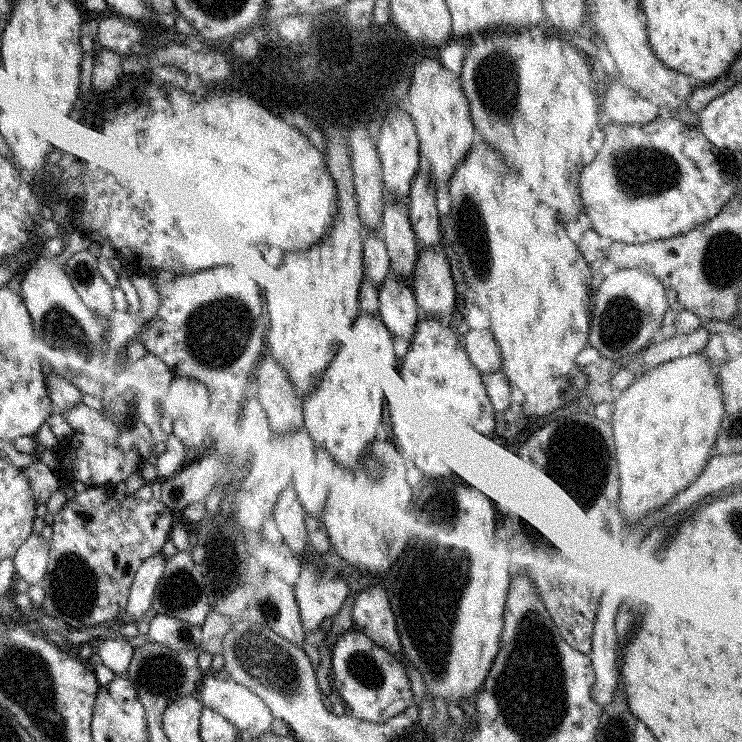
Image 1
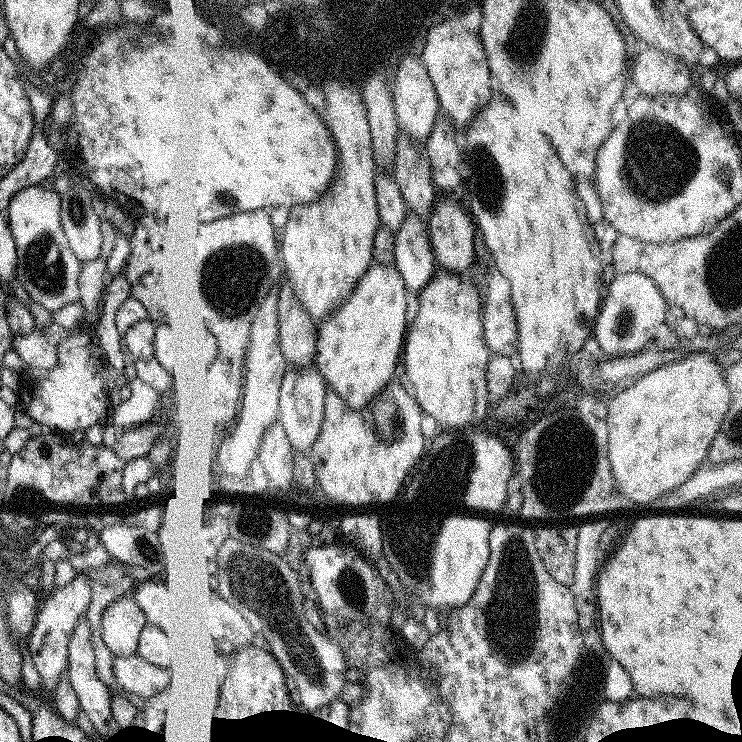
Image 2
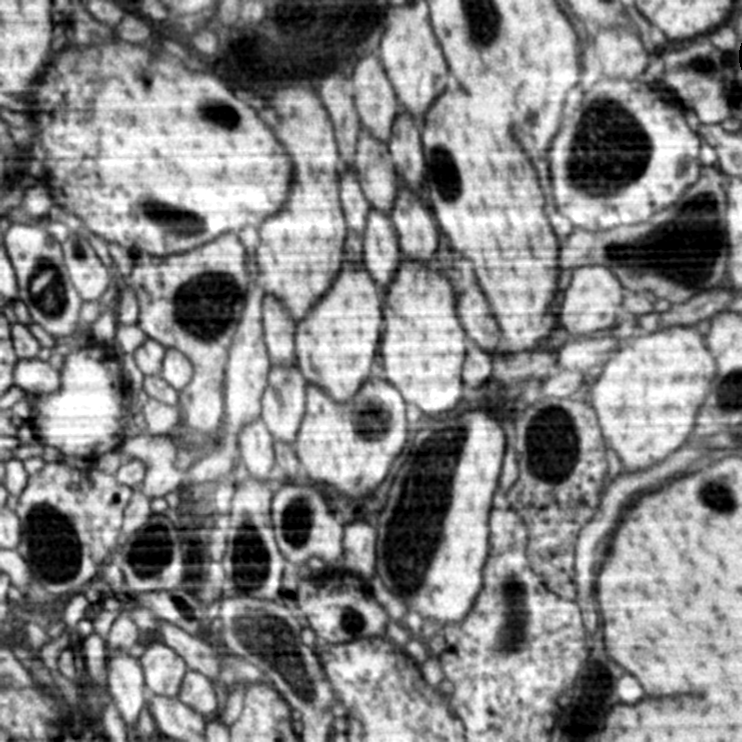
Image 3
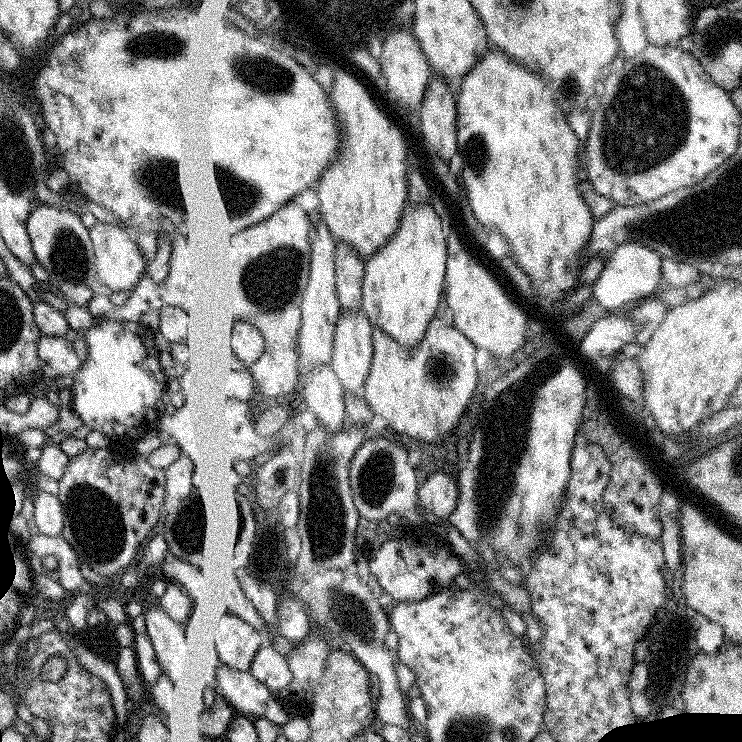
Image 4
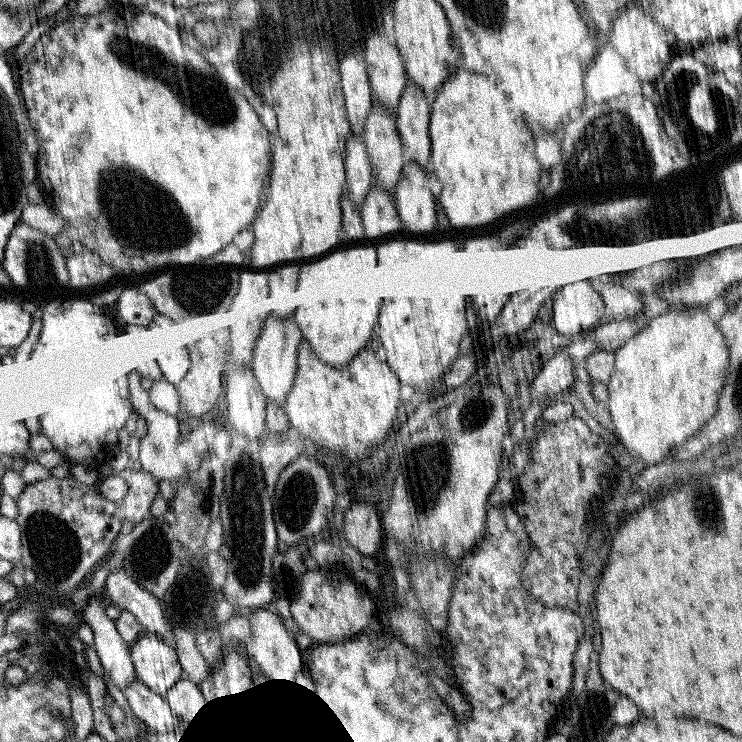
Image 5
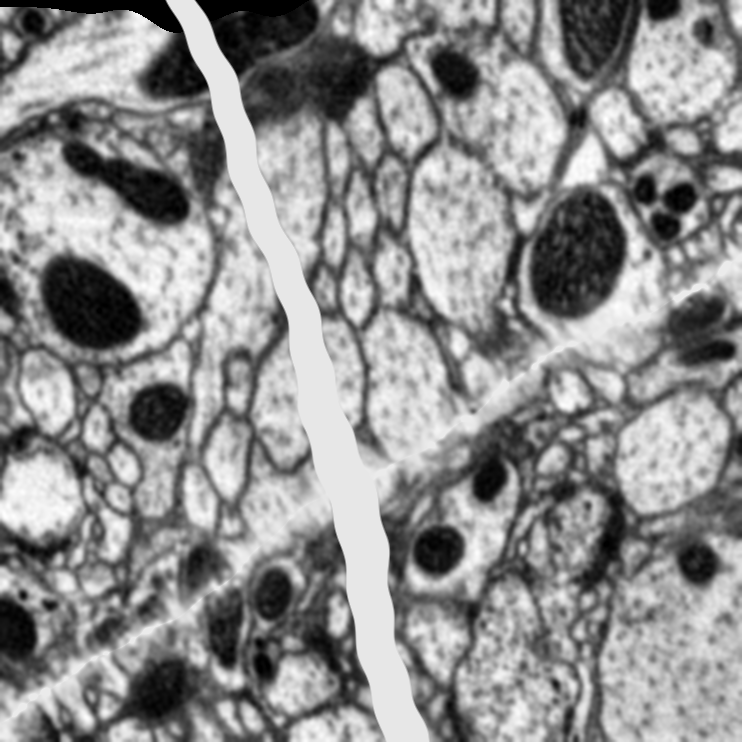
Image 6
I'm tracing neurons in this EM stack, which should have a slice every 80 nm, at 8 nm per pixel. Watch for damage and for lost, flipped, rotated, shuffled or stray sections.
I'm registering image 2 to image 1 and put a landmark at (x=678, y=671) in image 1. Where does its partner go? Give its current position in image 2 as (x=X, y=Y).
(x=657, y=611)

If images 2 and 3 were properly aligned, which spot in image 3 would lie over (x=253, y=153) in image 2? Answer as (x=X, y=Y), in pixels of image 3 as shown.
(x=219, y=176)

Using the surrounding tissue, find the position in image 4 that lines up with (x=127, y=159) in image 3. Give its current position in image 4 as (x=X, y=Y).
(x=153, y=135)

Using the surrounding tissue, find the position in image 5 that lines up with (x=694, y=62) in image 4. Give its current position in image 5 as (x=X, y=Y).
(x=663, y=115)

